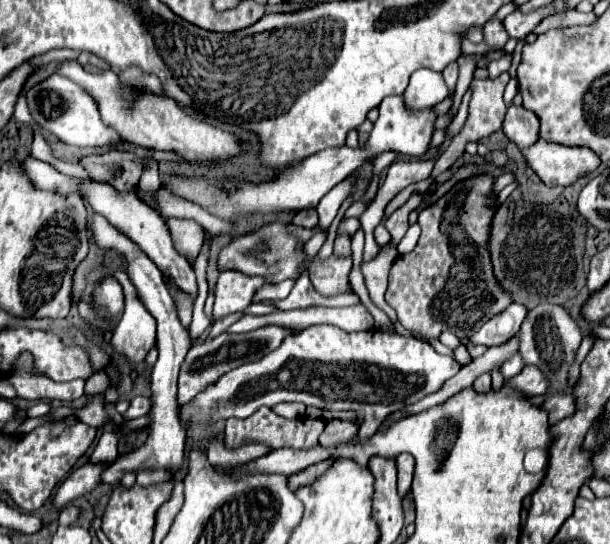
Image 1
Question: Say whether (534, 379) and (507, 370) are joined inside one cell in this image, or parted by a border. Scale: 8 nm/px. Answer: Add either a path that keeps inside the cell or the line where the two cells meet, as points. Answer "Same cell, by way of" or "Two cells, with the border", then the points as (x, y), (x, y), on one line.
Two cells, with the border (506, 380), (509, 380), (510, 378), (512, 378), (512, 376), (516, 376), (516, 374), (519, 374), (525, 365)

